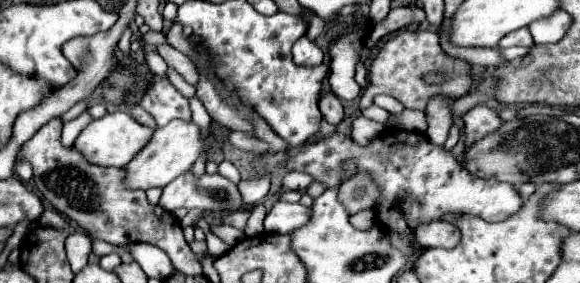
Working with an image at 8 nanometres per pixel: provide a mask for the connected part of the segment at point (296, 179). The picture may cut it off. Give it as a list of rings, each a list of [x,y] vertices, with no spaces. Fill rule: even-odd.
[[[292,171],[292,173],[288,173],[290,175],[290,189],[298,189],[298,191],[304,191],[314,179],[308,175],[308,173],[298,173],[298,171]]]

